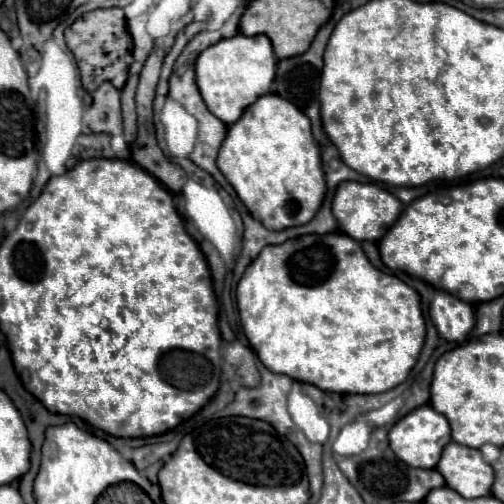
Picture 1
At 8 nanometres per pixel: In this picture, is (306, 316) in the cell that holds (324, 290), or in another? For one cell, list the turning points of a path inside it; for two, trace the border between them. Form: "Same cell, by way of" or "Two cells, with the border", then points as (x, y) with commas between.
Same cell, by way of (314, 302)

